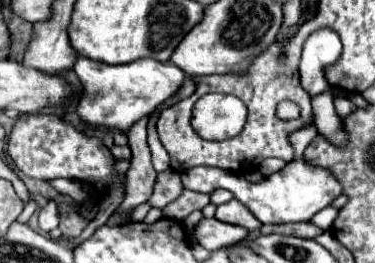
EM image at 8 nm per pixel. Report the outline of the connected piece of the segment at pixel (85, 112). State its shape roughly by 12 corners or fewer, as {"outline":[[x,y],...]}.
{"outline":[[78,57],[76,107],[90,125],[126,133],[182,87],[156,59],[106,65]]}

